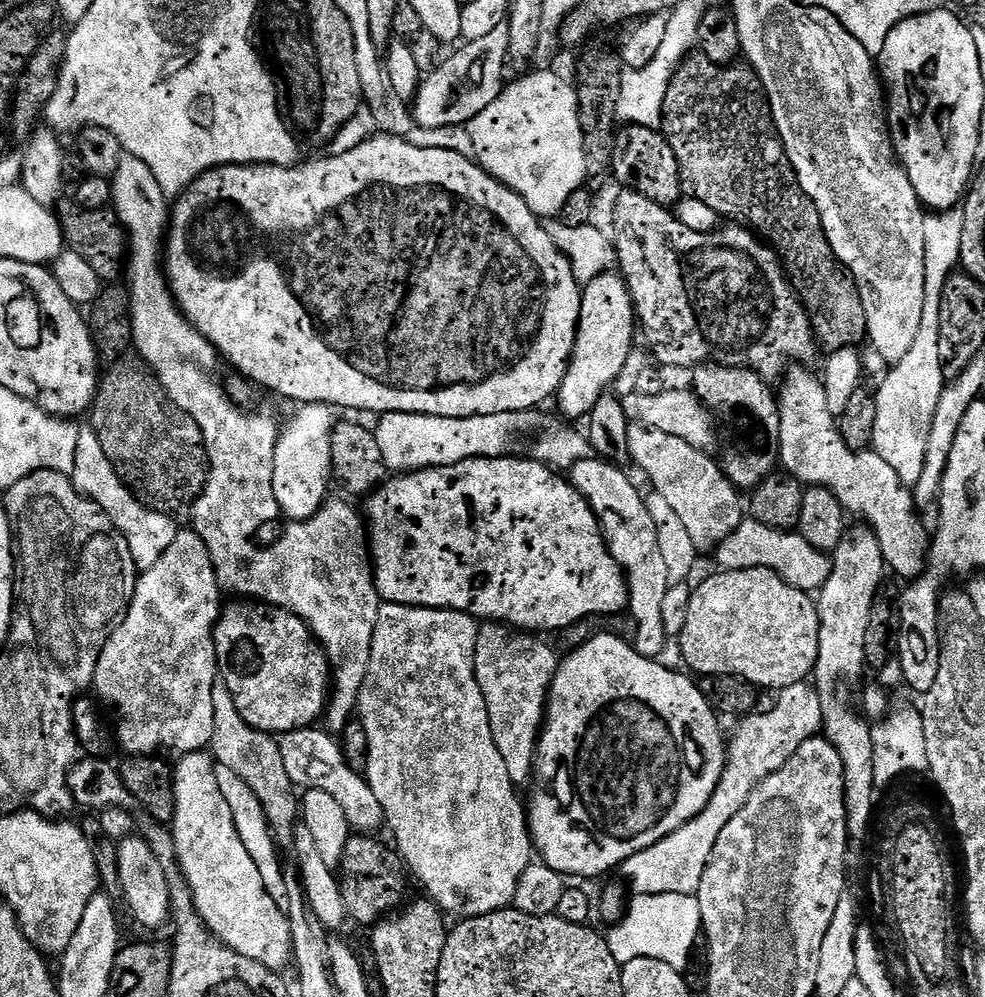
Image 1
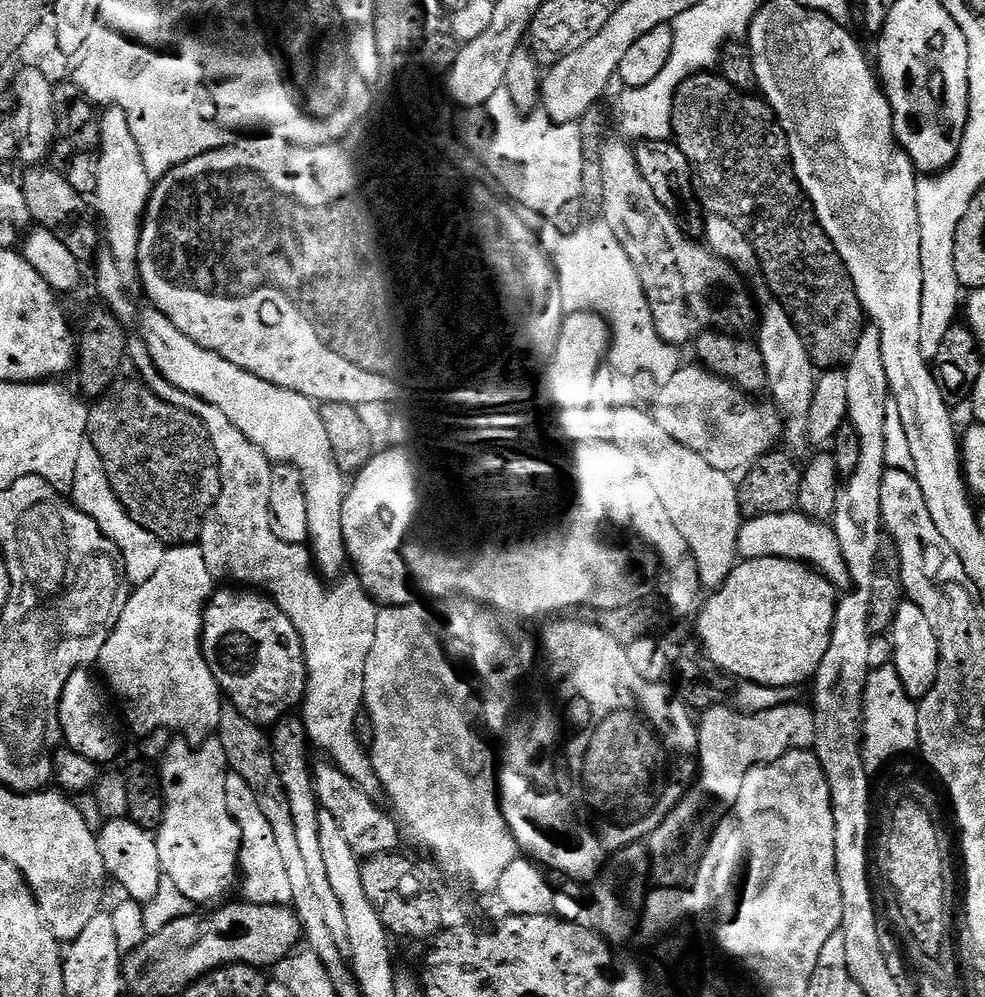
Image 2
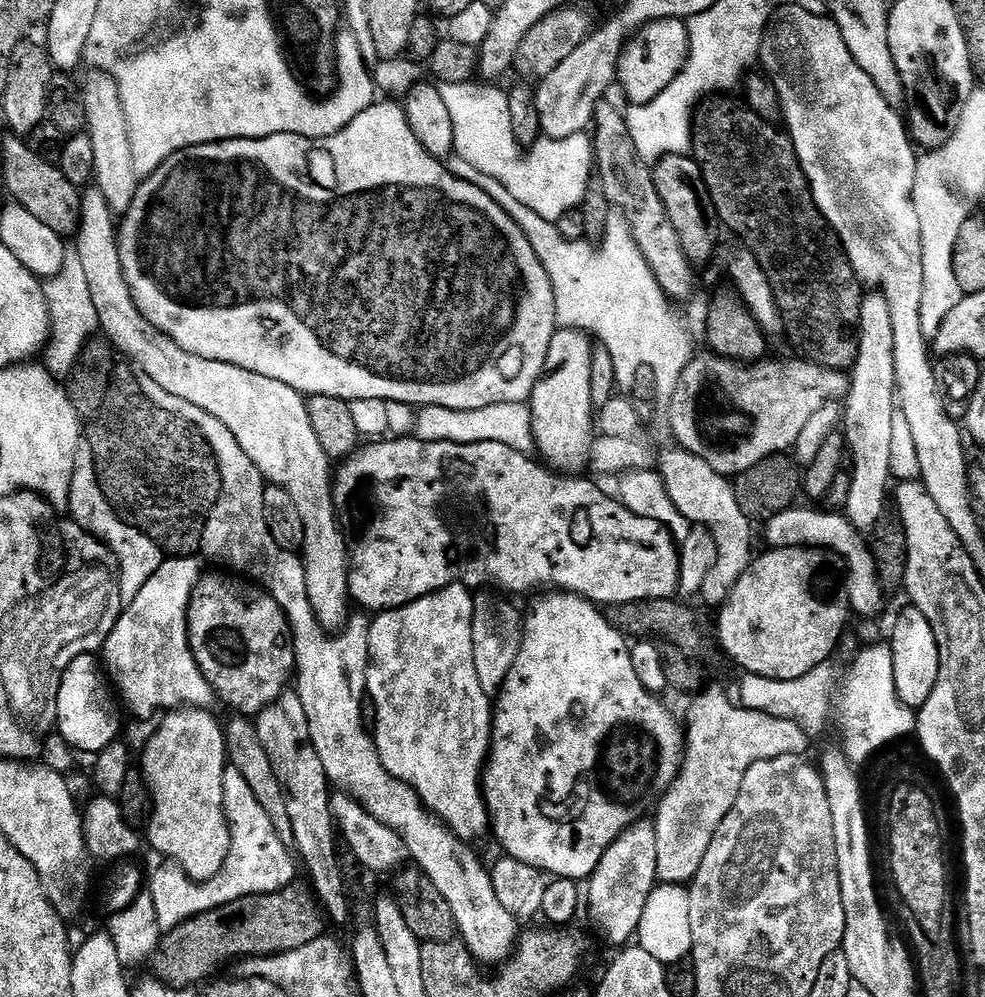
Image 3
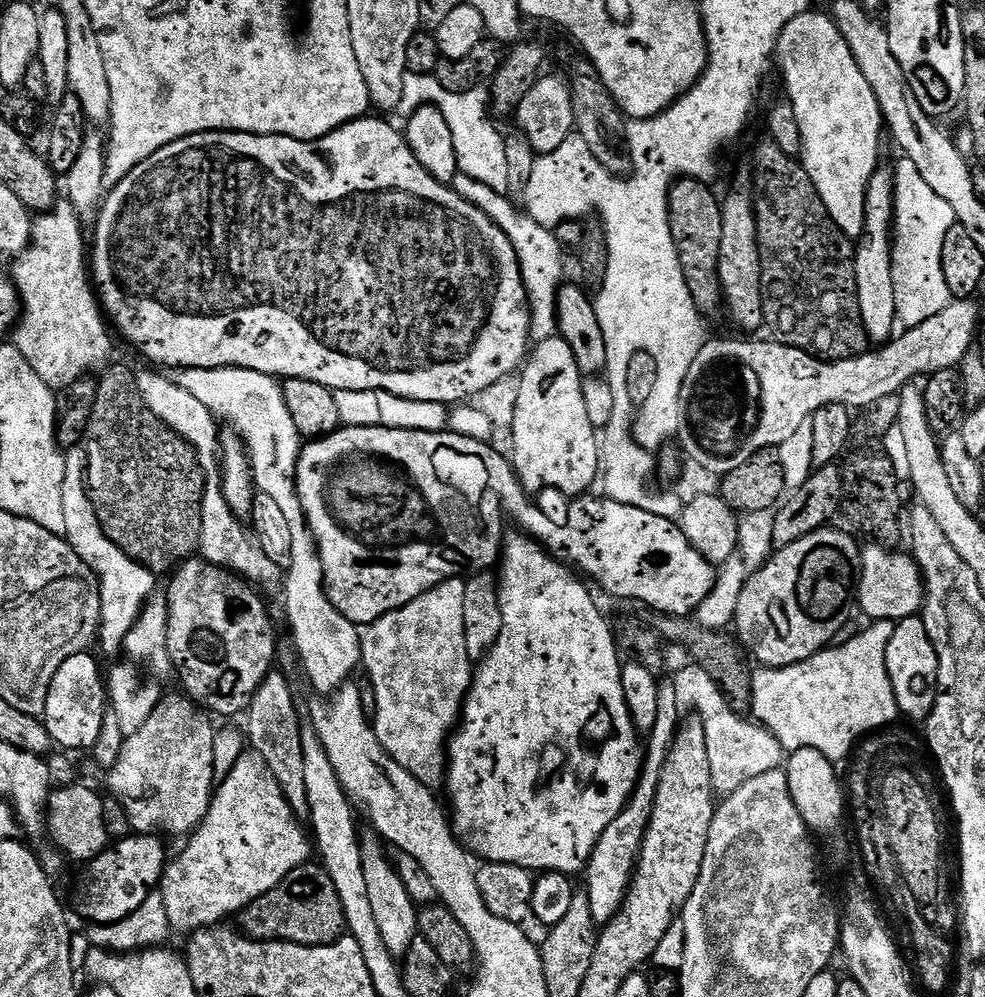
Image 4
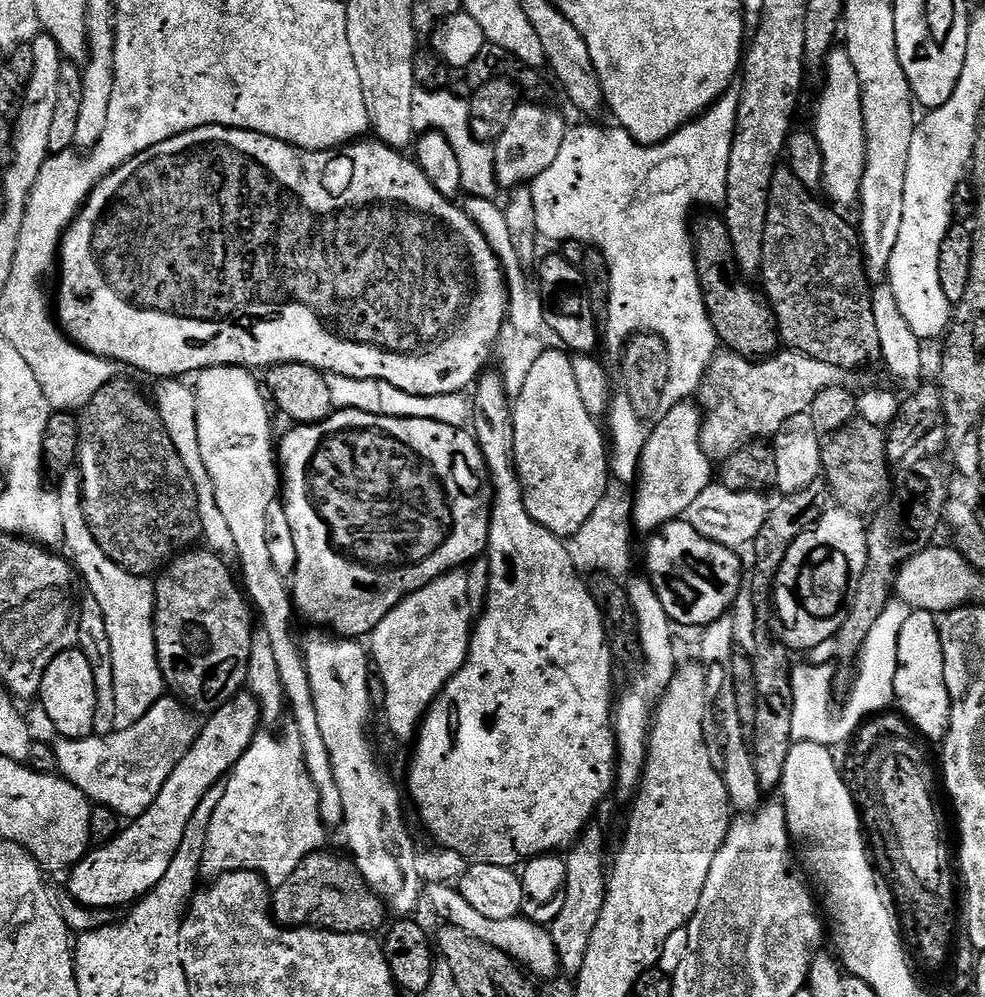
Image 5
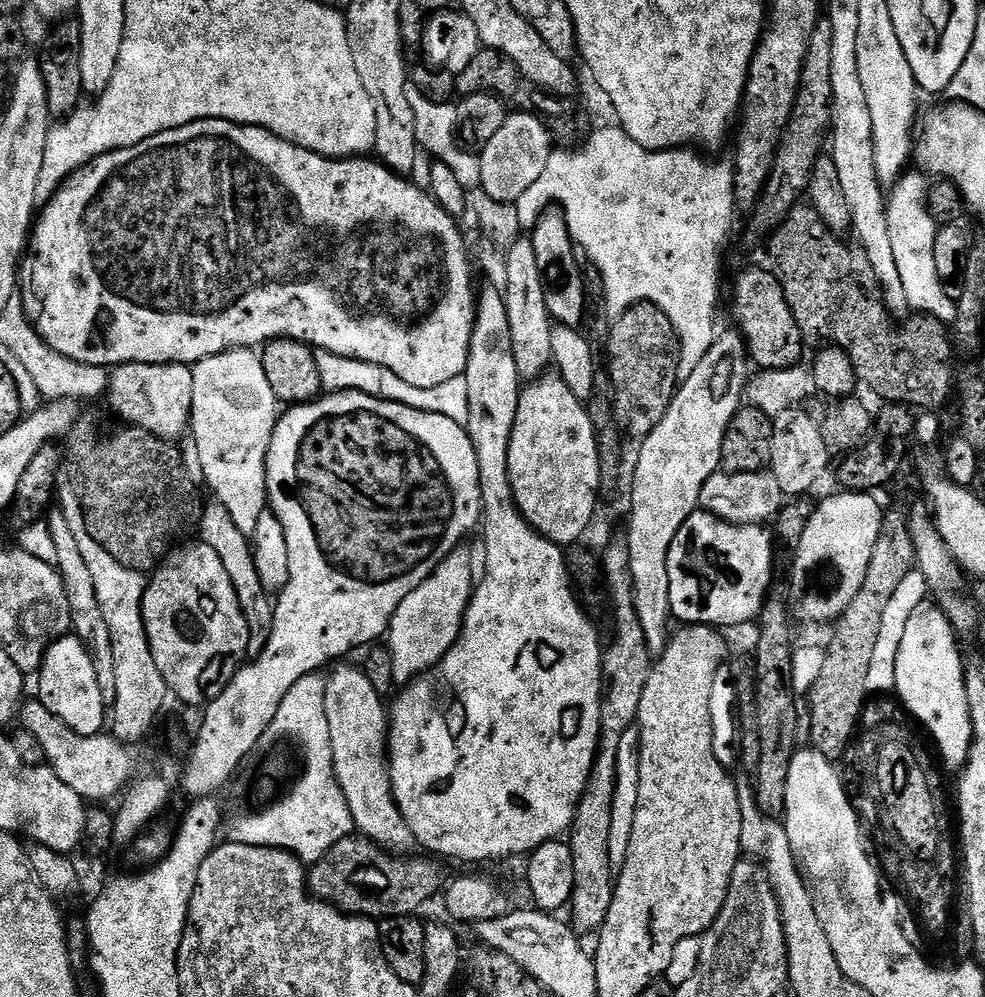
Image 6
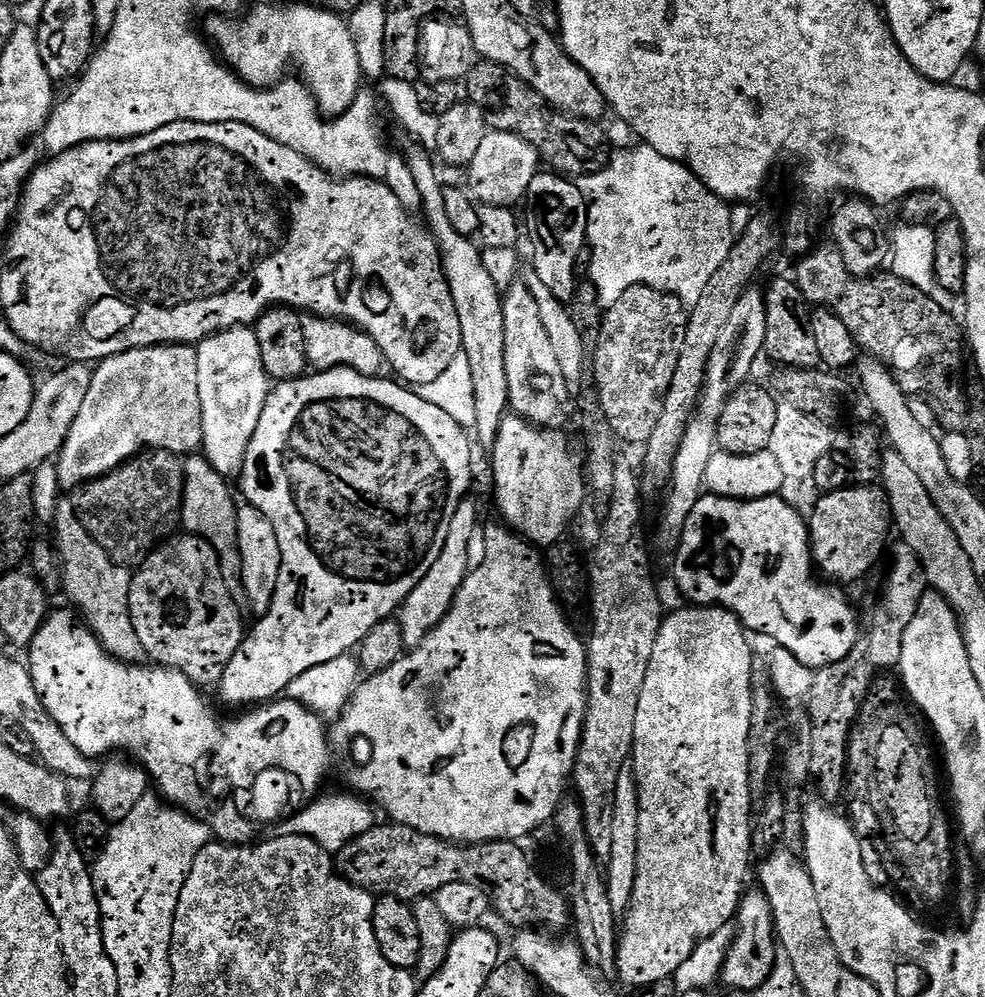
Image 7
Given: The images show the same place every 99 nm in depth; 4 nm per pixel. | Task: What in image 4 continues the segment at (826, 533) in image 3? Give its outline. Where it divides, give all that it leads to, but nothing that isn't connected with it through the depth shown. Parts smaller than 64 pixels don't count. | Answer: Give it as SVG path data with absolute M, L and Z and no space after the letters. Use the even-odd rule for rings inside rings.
M871 542L863 545L860 554L858 577L858 608L875 622L891 620L899 622L908 616L917 615L924 607L924 582L920 567L911 555L900 550L889 550Z

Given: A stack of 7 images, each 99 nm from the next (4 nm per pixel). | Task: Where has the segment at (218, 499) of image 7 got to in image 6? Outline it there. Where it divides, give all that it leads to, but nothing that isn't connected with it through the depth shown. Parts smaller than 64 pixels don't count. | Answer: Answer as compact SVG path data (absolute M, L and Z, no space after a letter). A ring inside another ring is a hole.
M209 503L208 509L203 509L202 515L198 520L198 529L200 528L199 539L206 546L214 549L214 554L222 558L222 566L226 566L226 574L230 576L230 582L234 586L234 594L238 596L240 609L246 618L246 626L250 630L250 642L248 651L252 654L259 654L266 646L268 635L272 629L272 610L273 601L269 593L265 592L264 584L260 581L260 575L256 569L256 560L253 551L249 548L247 537L241 534L241 531L234 526L234 522L226 510L220 504Z

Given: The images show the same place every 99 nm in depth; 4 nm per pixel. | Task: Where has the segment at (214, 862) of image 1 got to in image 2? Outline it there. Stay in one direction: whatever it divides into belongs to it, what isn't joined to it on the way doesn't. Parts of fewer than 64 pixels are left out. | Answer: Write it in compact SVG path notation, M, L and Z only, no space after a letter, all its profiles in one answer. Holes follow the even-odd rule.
M184 738L173 740L176 741L164 752L164 761L158 764L160 788L164 792L164 817L154 832L160 871L167 883L190 898L193 905L223 901L232 883L235 880L237 883L240 866L240 830L226 806L226 780L230 773L226 754L217 738L205 739L199 746L193 746Z

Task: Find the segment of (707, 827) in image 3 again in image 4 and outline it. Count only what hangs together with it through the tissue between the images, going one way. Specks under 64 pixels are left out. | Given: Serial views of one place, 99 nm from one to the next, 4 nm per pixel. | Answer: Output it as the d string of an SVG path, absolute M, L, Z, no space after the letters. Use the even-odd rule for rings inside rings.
M695 662L689 665L674 677L674 683L680 705L696 708L699 723L704 725L713 789L720 794L730 794L750 778L780 768L785 763L786 753L776 735L755 719L735 712L707 667Z

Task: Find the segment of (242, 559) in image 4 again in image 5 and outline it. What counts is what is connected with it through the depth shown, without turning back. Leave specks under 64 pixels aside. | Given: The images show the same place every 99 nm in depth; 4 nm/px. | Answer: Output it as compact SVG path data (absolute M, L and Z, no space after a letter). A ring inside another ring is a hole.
M164 378L159 381L160 397L154 403L162 422L166 426L166 434L170 434L170 442L174 442L174 450L178 450L186 470L190 470L190 482L194 482L194 490L198 494L198 510L202 518L202 540L211 551L221 558L231 557L236 551L234 534L230 534L230 526L226 526L226 518L222 518L222 510L218 510L218 498L214 494L214 482L210 482L210 474L206 471L206 462L202 462L202 445L198 442L198 406L196 394L176 378Z

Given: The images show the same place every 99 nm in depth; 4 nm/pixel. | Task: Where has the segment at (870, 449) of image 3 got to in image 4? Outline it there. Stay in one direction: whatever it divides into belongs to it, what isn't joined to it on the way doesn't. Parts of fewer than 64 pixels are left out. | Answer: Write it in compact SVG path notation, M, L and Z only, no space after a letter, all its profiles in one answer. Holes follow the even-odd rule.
M878 170L870 178L864 207L864 234L855 245L856 285L858 306L864 328L873 345L883 346L893 339L898 328L895 308L894 274L892 273L892 246L894 243L894 213L896 210L896 181L891 171Z

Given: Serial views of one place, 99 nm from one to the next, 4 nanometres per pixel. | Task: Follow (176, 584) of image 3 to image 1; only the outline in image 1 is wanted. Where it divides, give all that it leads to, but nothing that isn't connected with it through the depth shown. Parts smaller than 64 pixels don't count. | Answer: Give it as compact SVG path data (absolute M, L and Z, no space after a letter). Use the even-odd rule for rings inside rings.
M195 530L187 531L177 531L174 542L170 542L158 562L139 573L128 610L108 635L92 679L95 699L112 711L117 742L125 753L133 756L156 754L159 748L173 748L176 754L202 752L211 742L214 729L211 688L218 678L212 629L220 619L222 593L202 538Z

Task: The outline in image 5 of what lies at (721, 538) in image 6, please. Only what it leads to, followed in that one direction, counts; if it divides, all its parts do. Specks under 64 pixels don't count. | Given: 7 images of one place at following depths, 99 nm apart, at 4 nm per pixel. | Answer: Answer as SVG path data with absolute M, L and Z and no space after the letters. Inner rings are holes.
M687 519L672 520L663 529L649 535L644 564L666 614L673 625L703 629L719 616L725 615L741 595L740 583L745 583L746 570L740 565L735 551L694 530Z

